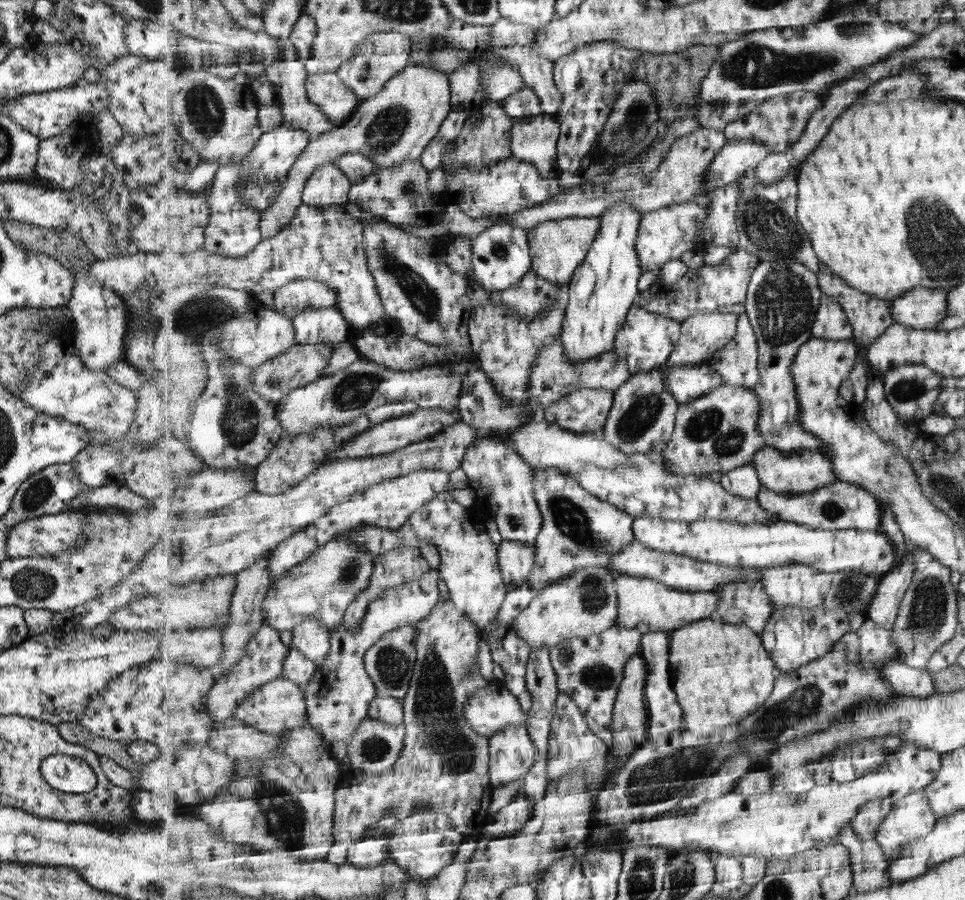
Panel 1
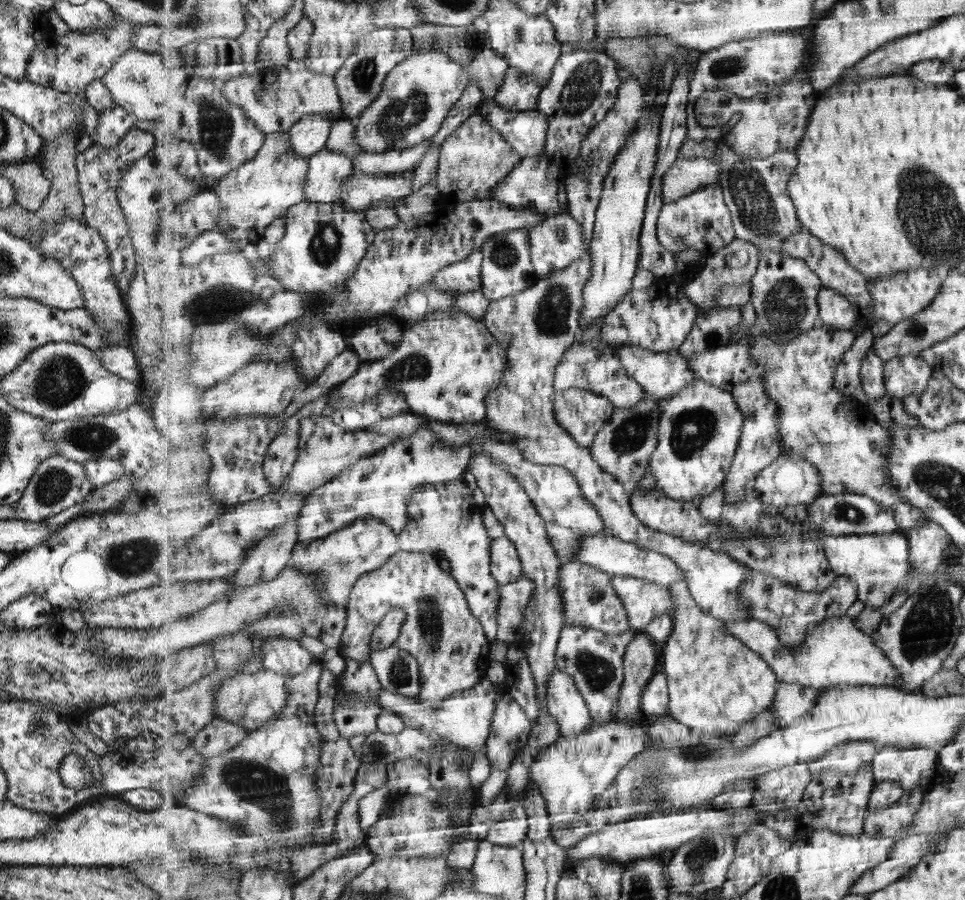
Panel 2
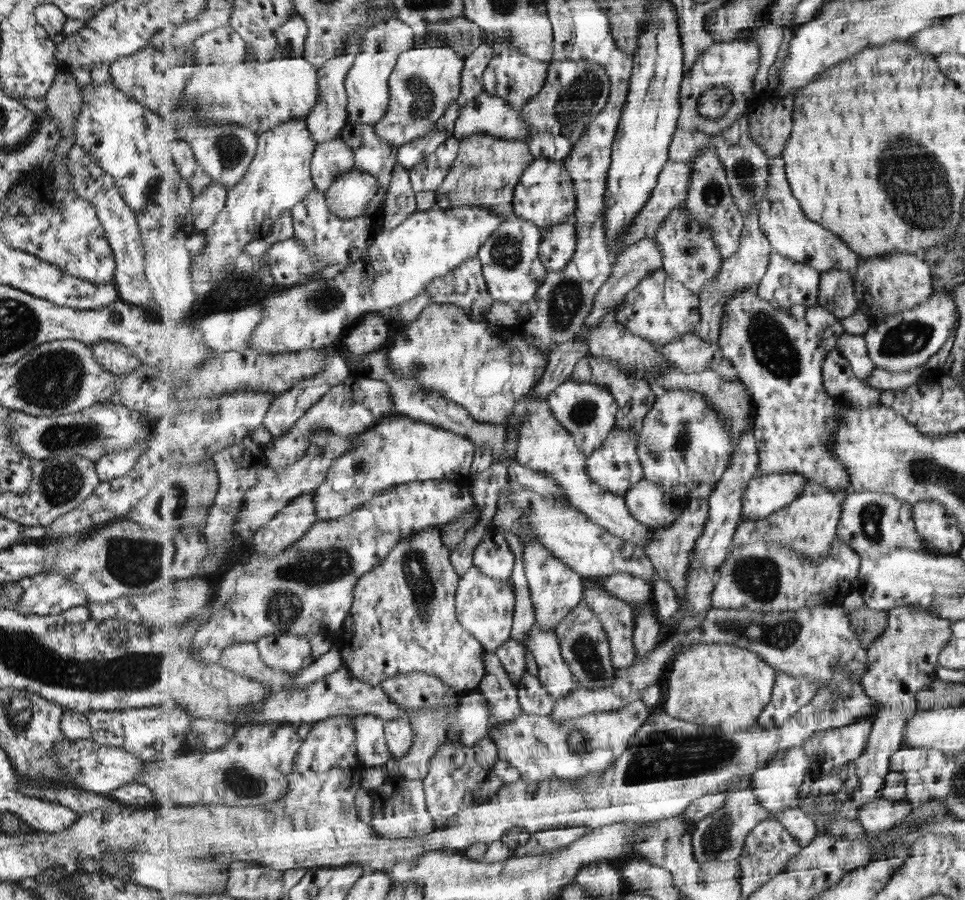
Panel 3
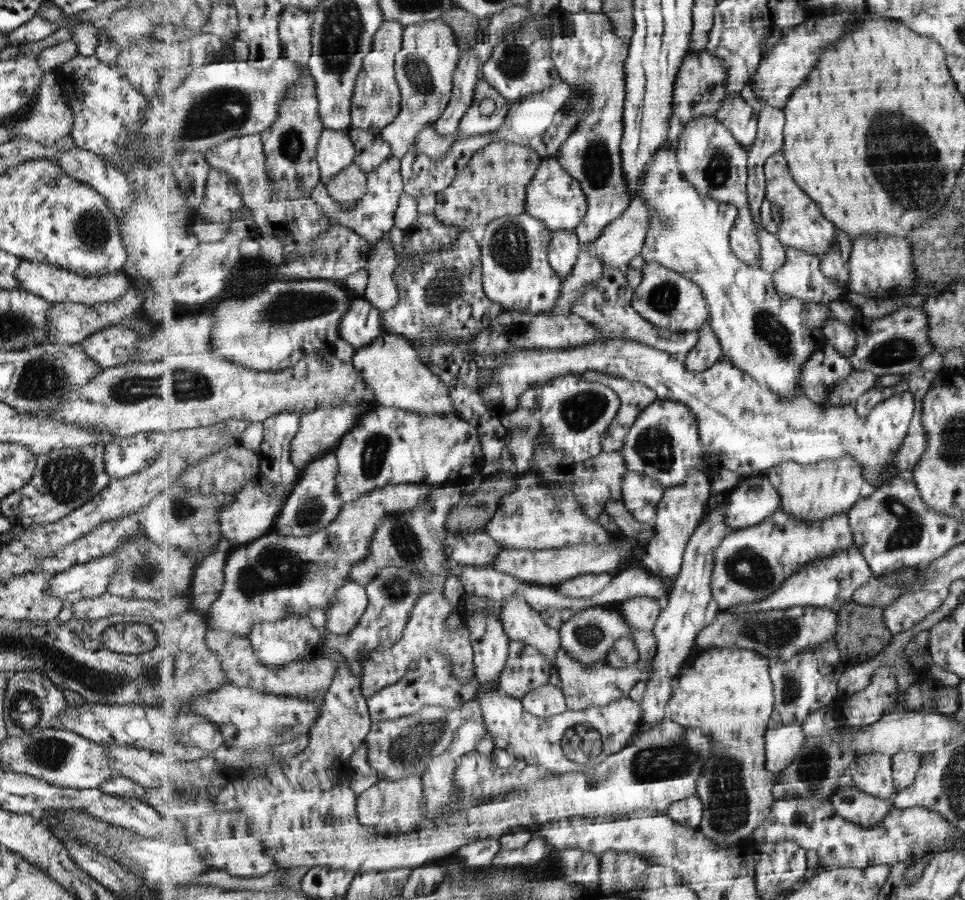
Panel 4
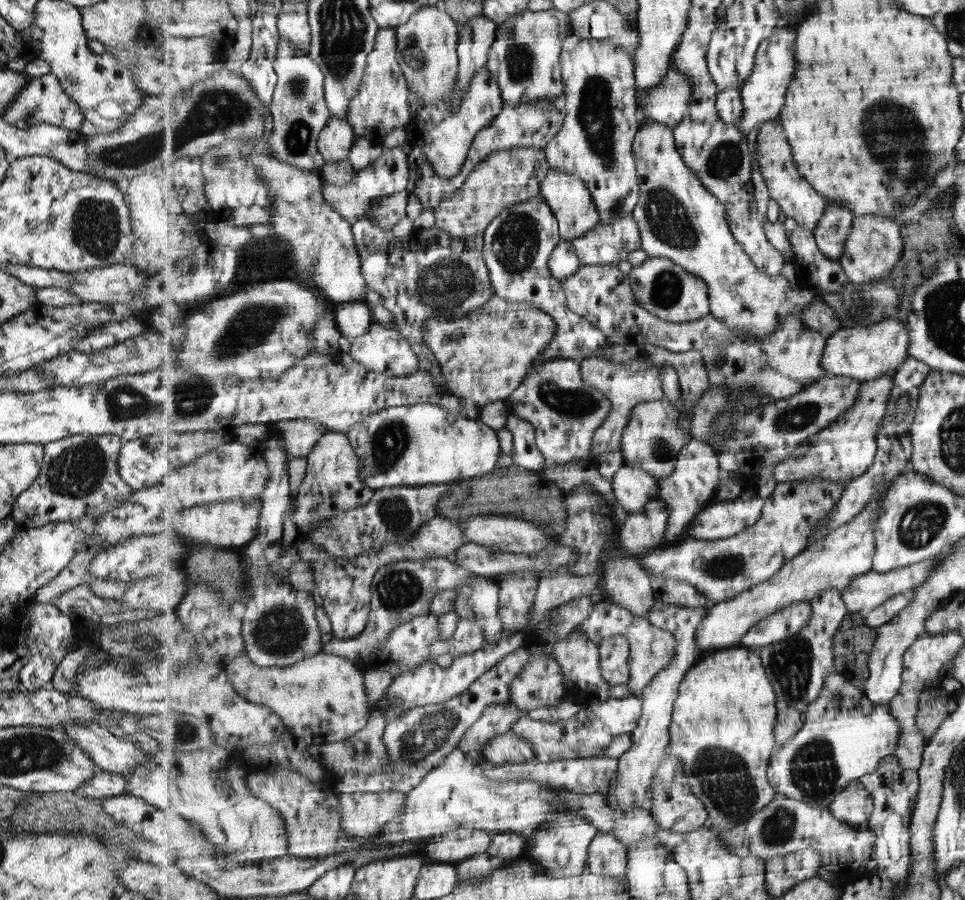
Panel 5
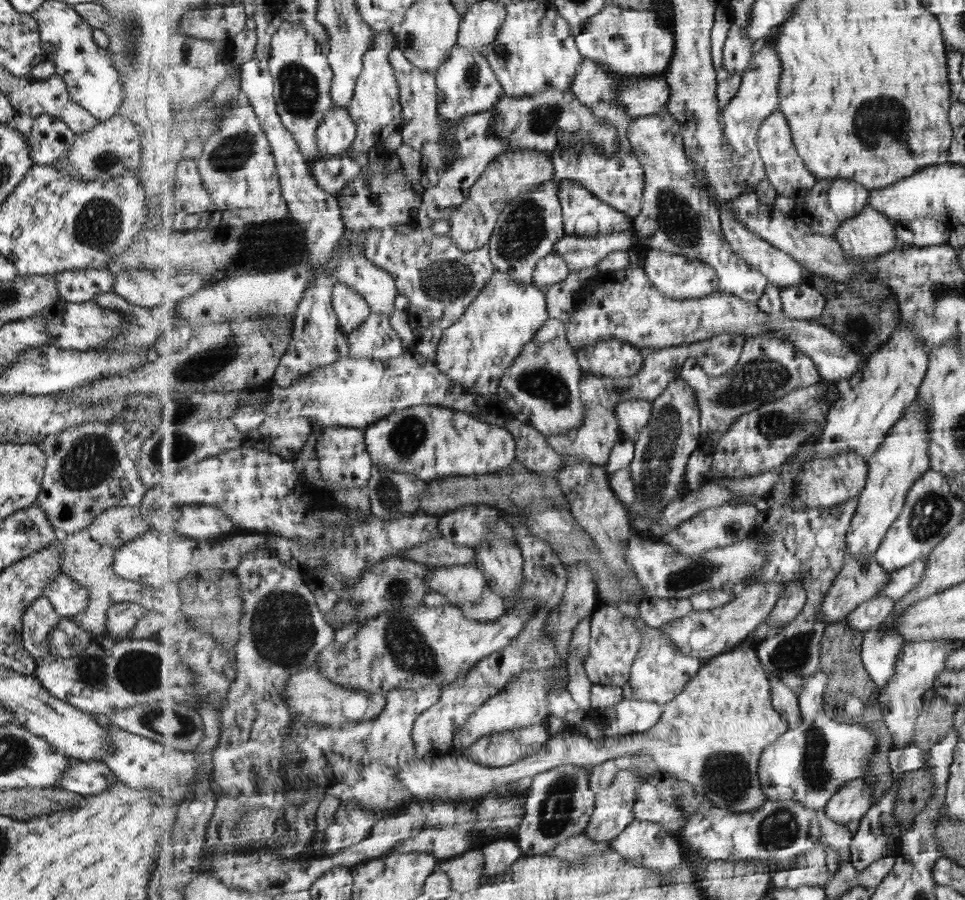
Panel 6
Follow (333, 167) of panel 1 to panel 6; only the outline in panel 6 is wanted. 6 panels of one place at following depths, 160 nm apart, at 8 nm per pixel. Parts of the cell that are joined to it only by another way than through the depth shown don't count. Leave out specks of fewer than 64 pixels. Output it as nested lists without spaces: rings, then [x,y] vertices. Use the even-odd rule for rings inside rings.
[[[334,105],[318,128],[318,145],[323,157],[348,155],[358,137],[358,123],[347,108]]]

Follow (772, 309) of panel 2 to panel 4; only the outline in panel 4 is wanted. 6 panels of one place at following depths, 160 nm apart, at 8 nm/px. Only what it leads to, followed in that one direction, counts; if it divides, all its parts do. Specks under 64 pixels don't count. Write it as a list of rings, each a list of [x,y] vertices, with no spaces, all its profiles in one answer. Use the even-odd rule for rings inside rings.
[[[786,248],[783,270],[775,273],[779,295],[803,303],[831,304],[848,292],[841,283],[823,275],[822,259],[796,248]]]

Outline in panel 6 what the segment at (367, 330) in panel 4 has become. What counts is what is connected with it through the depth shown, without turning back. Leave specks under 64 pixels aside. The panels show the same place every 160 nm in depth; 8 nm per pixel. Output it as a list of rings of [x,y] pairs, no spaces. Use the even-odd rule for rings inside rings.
[[[335,282],[332,302],[338,323],[346,335],[357,330],[372,314],[372,309],[362,294],[343,283]]]

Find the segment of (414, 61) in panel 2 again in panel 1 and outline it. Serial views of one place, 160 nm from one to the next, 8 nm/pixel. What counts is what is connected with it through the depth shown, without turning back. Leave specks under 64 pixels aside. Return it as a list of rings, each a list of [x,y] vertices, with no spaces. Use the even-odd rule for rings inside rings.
[[[486,60],[482,64],[481,74],[483,74],[481,86],[486,90],[489,100],[504,101],[527,87],[519,71],[511,68],[507,63]],[[410,64],[399,72],[382,92],[361,101],[354,116],[335,130],[324,132],[310,140],[286,179],[276,201],[262,212],[260,227],[263,238],[279,234],[293,222],[309,177],[328,162],[343,154],[358,152],[370,158],[378,168],[391,168],[422,158],[427,146],[438,136],[442,124],[453,110],[451,102],[451,73]]]

